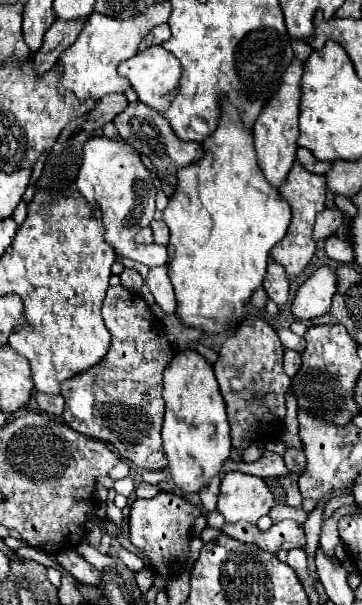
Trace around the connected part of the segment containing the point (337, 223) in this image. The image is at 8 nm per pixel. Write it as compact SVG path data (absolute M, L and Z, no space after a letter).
M323 209L317 215L315 227L313 227L313 239L315 239L315 243L335 235L335 231L341 227L341 223L343 223L343 213L339 209Z

